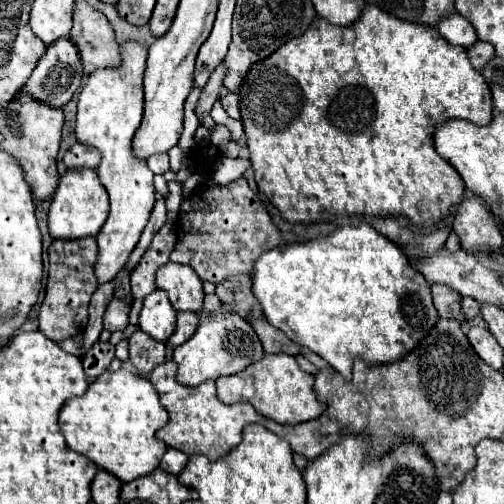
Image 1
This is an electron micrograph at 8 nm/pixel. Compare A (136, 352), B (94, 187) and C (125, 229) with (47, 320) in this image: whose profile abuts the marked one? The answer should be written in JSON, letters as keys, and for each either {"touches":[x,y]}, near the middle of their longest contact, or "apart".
{"A":"apart","B":{"touches":[75,238]},"C":{"touches":[95,261]}}

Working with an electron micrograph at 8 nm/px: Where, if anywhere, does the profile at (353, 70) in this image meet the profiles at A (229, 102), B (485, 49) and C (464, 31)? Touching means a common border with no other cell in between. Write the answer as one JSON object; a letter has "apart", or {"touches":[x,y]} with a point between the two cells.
{"A":{"touches":[239,106]},"B":{"touches":[471,62]},"C":{"touches":[447,40]}}

